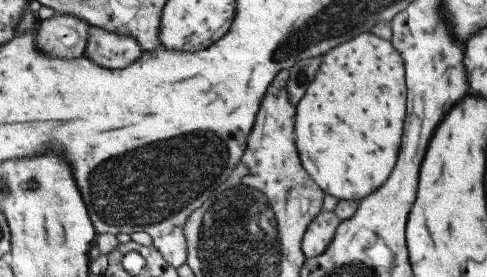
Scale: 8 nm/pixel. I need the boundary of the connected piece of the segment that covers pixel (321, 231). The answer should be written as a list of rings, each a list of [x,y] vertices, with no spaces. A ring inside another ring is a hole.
[[[323,210],[311,220],[300,242],[301,252],[307,260],[319,256],[327,248],[339,221],[334,212]]]

